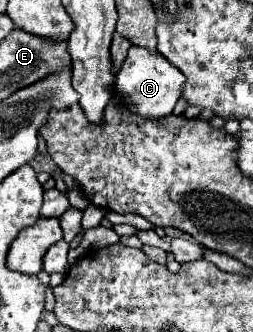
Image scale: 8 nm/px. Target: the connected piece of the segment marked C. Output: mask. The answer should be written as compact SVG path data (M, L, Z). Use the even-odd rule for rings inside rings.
M141 46L129 48L129 54L121 66L121 72L115 78L115 88L123 100L123 110L137 112L141 116L151 116L151 118L167 116L173 112L173 108L181 96L183 84L185 84L185 76L181 72L177 72L177 68L173 64L169 64L169 60L165 60L161 54L149 52L147 48L141 48Z

